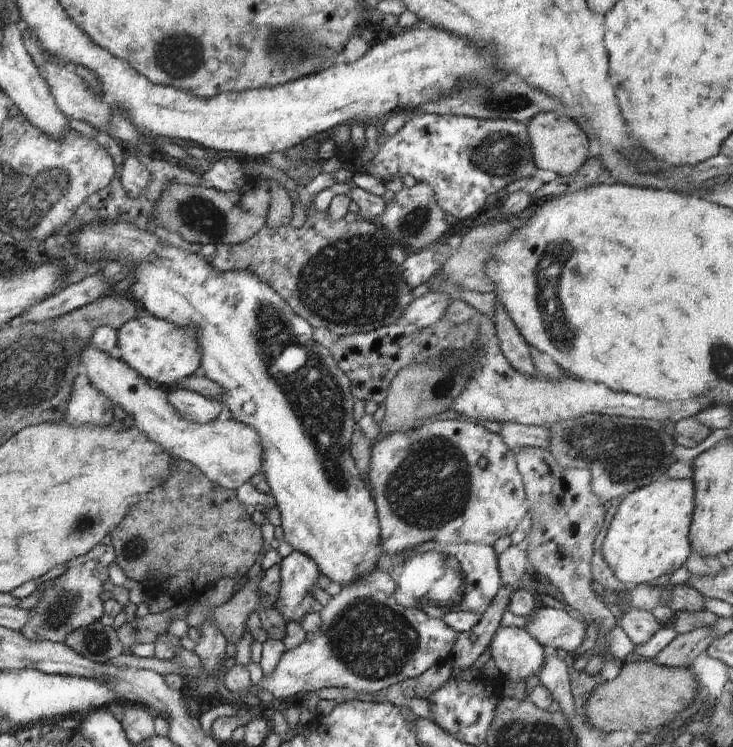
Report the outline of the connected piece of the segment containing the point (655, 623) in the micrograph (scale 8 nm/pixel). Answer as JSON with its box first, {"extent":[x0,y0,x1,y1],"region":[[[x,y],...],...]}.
{"extent":[616,608,662,647],"region":[[[636,608],[622,613],[619,618],[616,617],[616,620],[618,626],[624,630],[636,647],[648,643],[662,627],[662,624],[650,611]]]}

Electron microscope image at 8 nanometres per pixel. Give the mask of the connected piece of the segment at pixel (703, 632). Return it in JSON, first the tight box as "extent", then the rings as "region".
{"extent":[652,629,713,667],"region":[[[694,629],[688,634],[676,636],[652,661],[665,667],[688,667],[697,656],[706,652],[713,639],[711,629]]]}

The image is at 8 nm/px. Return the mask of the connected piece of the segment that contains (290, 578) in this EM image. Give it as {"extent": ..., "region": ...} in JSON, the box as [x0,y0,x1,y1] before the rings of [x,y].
{"extent":[273,551,320,623],"region":[[[293,551],[281,560],[281,584],[277,601],[273,604],[280,616],[288,623],[291,620],[301,622],[314,602],[314,590],[317,588],[320,571],[316,563],[306,554]]]}

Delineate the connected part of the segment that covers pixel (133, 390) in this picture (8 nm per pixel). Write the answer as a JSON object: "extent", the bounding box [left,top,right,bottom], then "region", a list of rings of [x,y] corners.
{"extent":[80,344,263,491],"region":[[[91,344],[85,347],[80,355],[80,360],[85,366],[84,372],[88,375],[90,382],[99,390],[102,391],[113,403],[124,408],[129,414],[134,416],[135,424],[141,433],[144,433],[147,438],[151,438],[164,450],[173,454],[178,460],[188,461],[194,466],[197,466],[212,482],[215,482],[224,488],[236,491],[239,486],[248,483],[249,480],[261,471],[263,463],[263,446],[260,442],[260,435],[255,428],[237,421],[232,418],[229,420],[216,419],[204,424],[193,423],[183,419],[175,408],[169,403],[165,388],[151,385],[143,376],[140,376],[136,370],[130,365],[121,362],[121,358],[117,355],[107,355],[95,349]]]}

